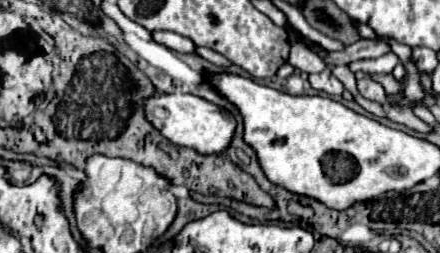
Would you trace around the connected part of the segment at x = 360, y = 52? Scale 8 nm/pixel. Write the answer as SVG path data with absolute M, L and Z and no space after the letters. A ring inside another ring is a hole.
M359 40L351 46L347 46L345 50L341 52L327 52L323 50L319 44L313 44L313 42L305 42L307 48L311 48L315 54L321 56L321 60L327 64L327 66L339 66L339 64L349 64L353 60L363 60L363 58L377 58L381 54L387 54L391 52L391 46L387 42L381 42L381 40Z

